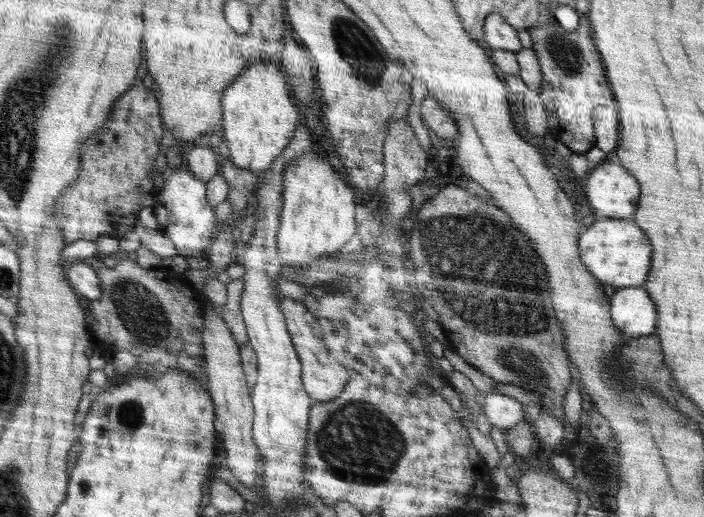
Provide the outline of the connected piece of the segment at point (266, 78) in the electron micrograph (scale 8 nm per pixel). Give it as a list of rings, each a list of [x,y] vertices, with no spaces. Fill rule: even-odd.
[[[252,58],[252,65],[248,65],[234,83],[224,89],[222,95],[222,110],[224,122],[224,138],[230,150],[231,161],[242,170],[250,170],[255,174],[261,174],[273,167],[274,159],[282,154],[294,135],[294,129],[298,125],[299,109],[291,102],[286,88],[285,77],[275,62],[269,62],[267,58]]]

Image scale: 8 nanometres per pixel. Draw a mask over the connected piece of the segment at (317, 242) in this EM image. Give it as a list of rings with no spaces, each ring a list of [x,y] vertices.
[[[317,154],[300,155],[291,160],[283,172],[282,205],[277,232],[278,256],[282,264],[299,269],[323,259],[324,255],[335,257],[344,249],[345,244],[356,234],[354,221],[355,197],[344,174],[332,169],[329,163],[317,159]]]

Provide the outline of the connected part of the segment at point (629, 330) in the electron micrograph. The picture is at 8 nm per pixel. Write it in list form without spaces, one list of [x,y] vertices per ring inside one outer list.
[[[620,288],[612,296],[612,322],[630,338],[652,334],[656,330],[656,303],[644,288]]]

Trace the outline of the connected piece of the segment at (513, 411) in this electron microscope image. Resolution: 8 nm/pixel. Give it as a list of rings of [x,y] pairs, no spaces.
[[[486,393],[483,399],[484,412],[492,426],[509,429],[520,421],[531,419],[532,412],[511,396]]]

